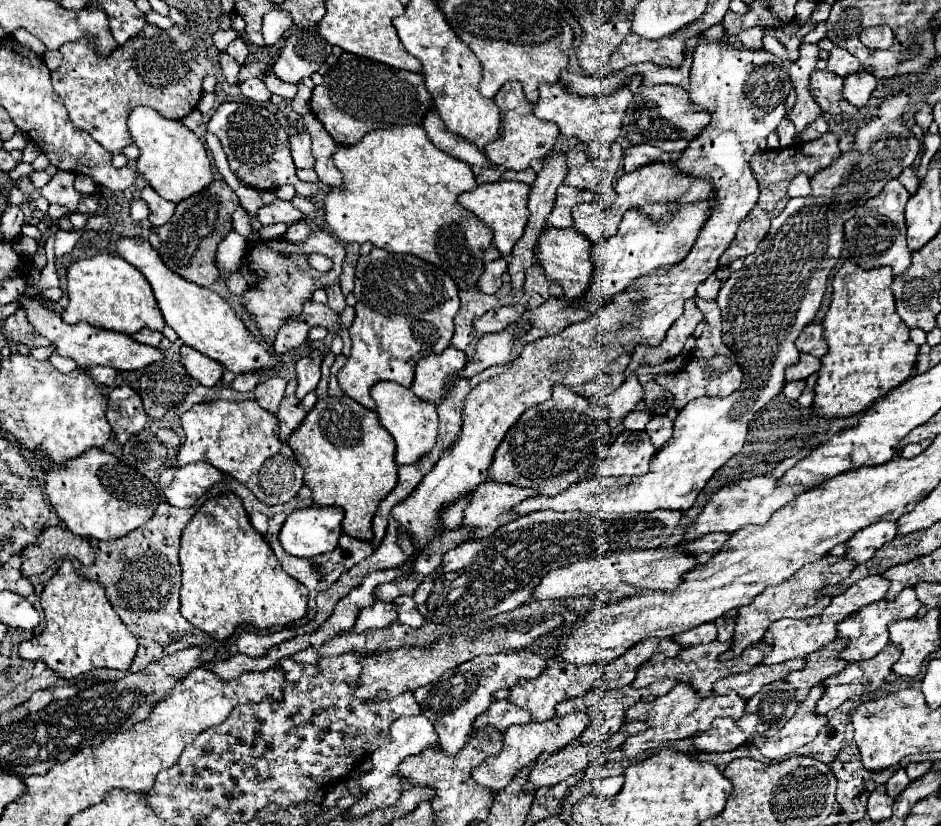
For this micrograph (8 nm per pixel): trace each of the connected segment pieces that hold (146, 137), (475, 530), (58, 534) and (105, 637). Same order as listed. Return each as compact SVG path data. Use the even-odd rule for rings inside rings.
M137 106L127 118L127 126L133 142L141 152L137 158L137 172L143 174L143 178L159 196L177 204L211 184L213 172L207 150L203 142L181 122L169 120L147 106Z
M487 480L479 484L469 498L469 506L465 508L461 526L471 528L469 540L489 538L499 526L519 518L519 514L513 514L511 508L531 496L535 496L535 492L531 492L529 488Z
M51 526L41 532L37 542L43 542L45 548L53 554L53 558L77 558L81 564L89 566L95 562L95 552L89 544L87 538L71 534L67 528L61 526Z
M63 560L55 576L45 584L41 606L47 618L45 630L19 644L21 658L35 662L41 660L67 680L73 680L93 668L127 670L131 666L137 652L135 634L123 624L123 620L119 620L103 592L103 586L97 580L85 580L79 576L71 560Z

